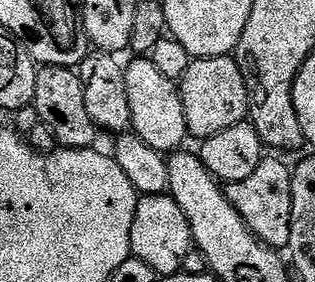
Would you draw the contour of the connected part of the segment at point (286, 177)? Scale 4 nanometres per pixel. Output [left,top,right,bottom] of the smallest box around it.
[229,158,292,250]

